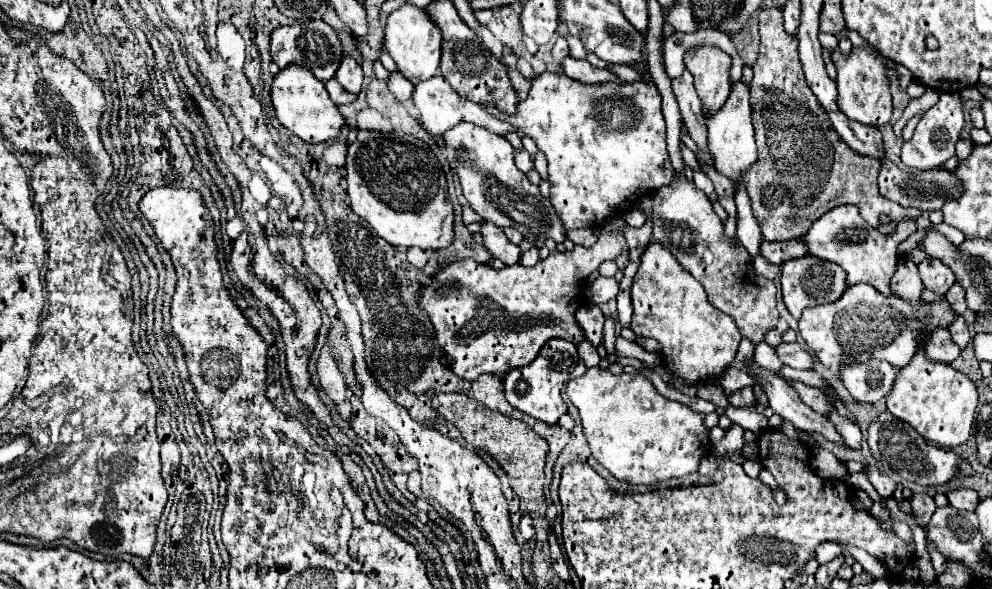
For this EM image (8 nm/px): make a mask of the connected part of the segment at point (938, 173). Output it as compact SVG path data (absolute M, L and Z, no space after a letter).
M882 157L880 163L882 163L880 175L878 175L880 195L890 199L890 201L896 201L902 207L912 207L912 209L928 213L928 211L942 209L942 205L950 197L958 199L964 193L962 181L944 167L936 167L936 169L930 169L930 171L920 171L918 175L914 175L914 173L908 173L908 171L902 171L900 167L896 167L888 157Z

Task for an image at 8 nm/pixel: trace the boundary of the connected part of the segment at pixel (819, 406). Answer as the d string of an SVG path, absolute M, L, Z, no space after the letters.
M790 381L790 385L796 389L796 393L798 393L798 397L802 399L802 403L808 405L808 407L812 407L816 413L828 415L828 413L832 411L832 405L828 403L824 391L816 389L816 387L806 387L806 385L800 383L800 381Z

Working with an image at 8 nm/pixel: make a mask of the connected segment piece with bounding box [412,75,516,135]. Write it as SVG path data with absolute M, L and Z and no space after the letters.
M434 75L432 79L428 81L422 81L416 85L414 93L412 93L412 101L416 105L416 109L420 111L420 121L424 125L424 129L428 133L446 133L448 129L452 129L456 123L460 121L468 121L468 123L474 123L474 125L480 125L480 127L486 127L488 131L496 133L496 135L506 135L506 133L512 133L516 131L510 123L494 117L492 113L488 113L484 107L480 107L478 103L472 103L468 99L460 99L460 95L456 95L456 91L452 91L452 87L440 77L440 75Z

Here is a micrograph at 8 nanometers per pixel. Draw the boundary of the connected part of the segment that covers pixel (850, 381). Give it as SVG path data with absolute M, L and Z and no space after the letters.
M868 359L866 363L842 363L840 381L860 403L876 403L892 391L896 367L886 361Z

